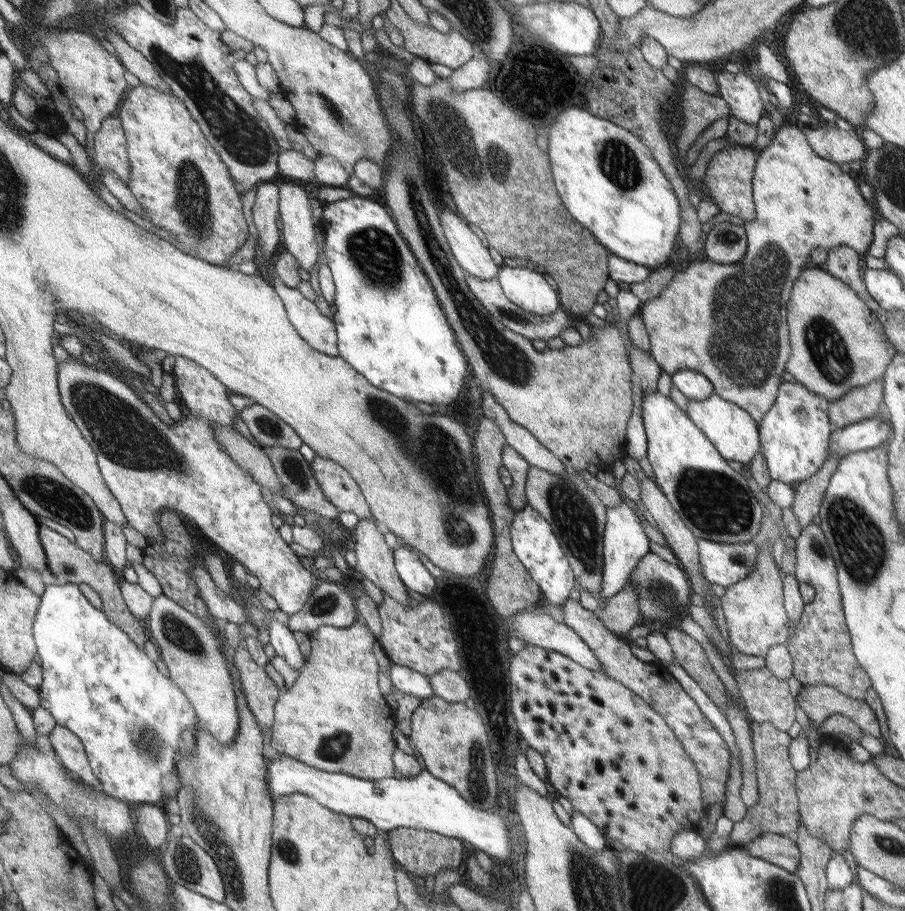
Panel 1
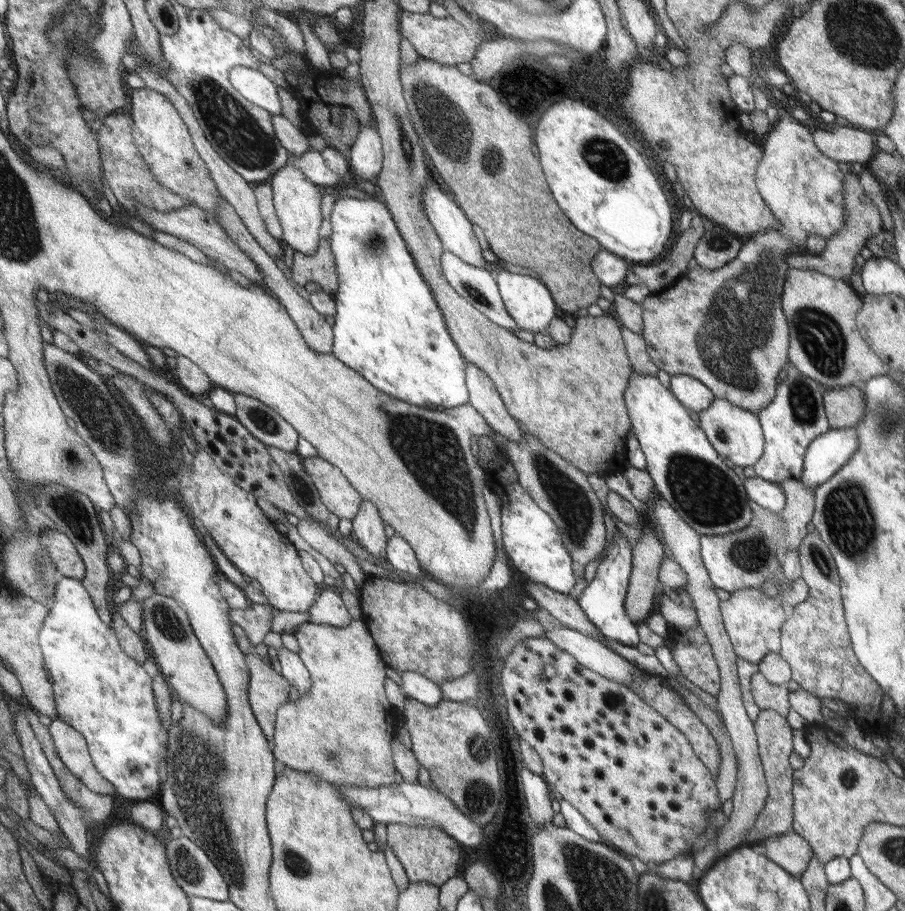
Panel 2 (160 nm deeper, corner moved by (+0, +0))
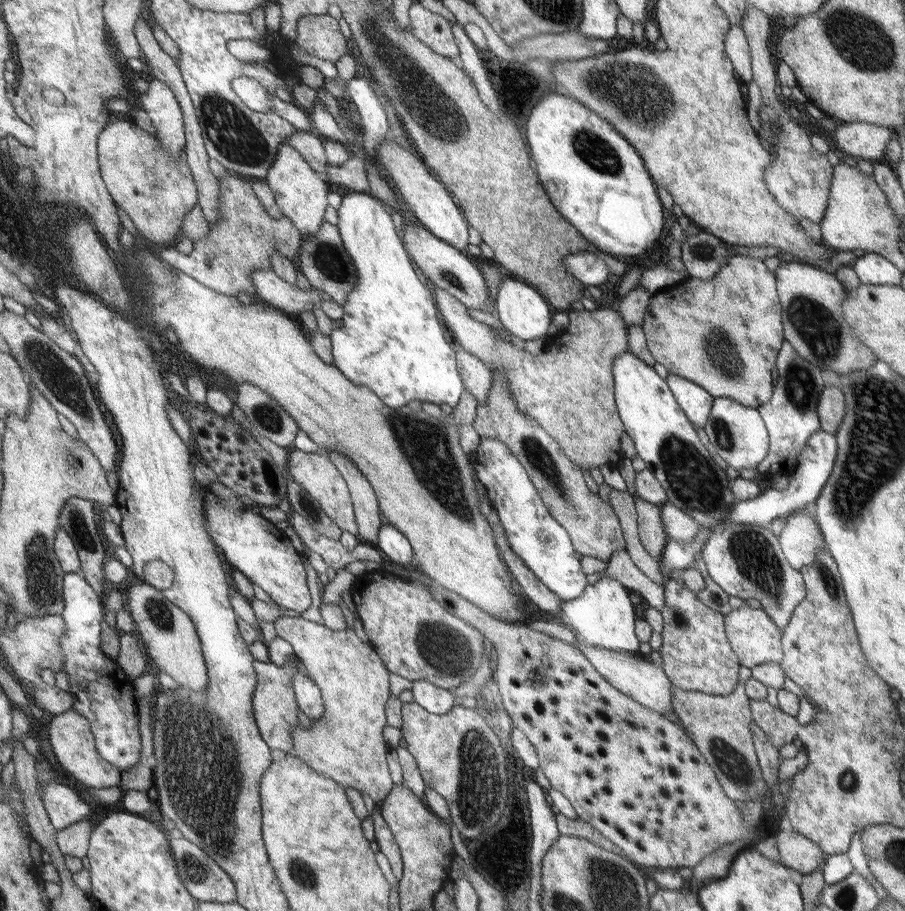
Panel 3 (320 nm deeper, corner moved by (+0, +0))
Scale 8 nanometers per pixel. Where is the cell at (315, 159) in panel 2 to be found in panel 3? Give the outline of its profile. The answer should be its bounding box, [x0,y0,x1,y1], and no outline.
[322,153,369,192]

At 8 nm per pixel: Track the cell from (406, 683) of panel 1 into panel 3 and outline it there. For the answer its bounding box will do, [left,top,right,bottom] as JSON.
[410,680,456,714]

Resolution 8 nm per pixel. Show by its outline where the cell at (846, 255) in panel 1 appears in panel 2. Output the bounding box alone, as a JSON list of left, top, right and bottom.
[783,171,882,280]

